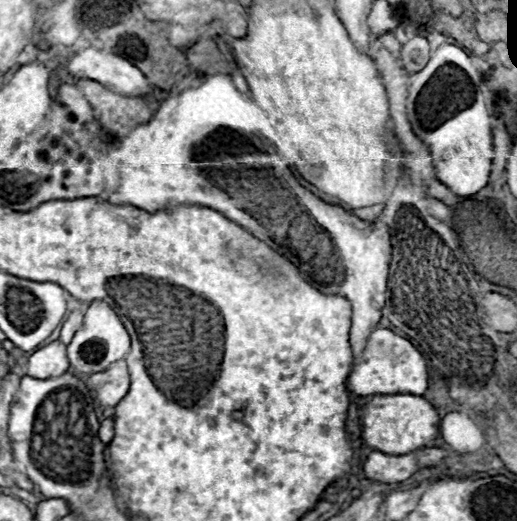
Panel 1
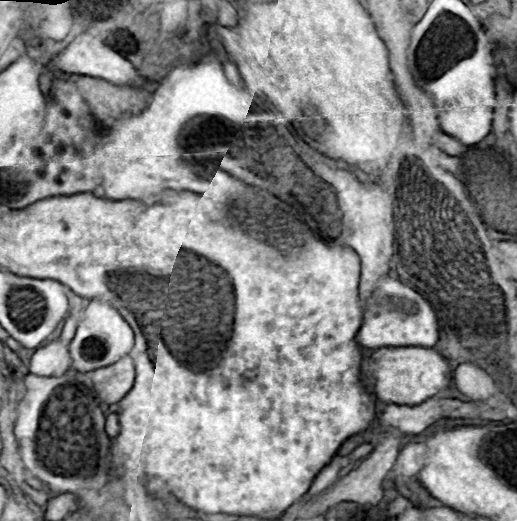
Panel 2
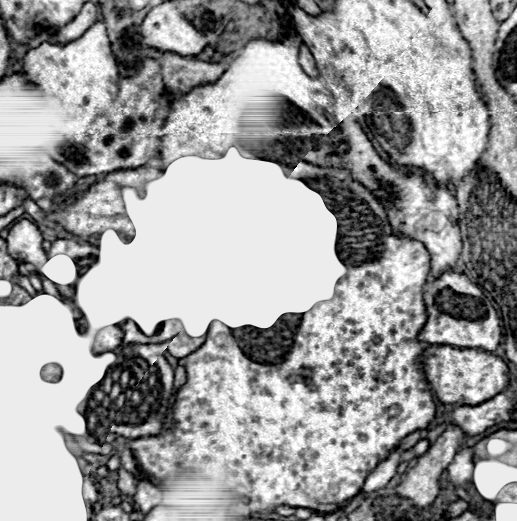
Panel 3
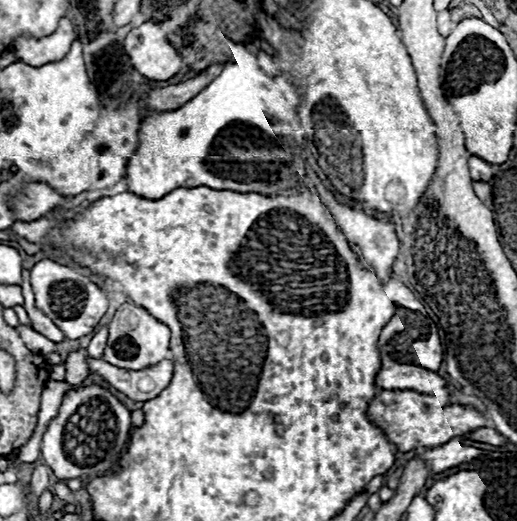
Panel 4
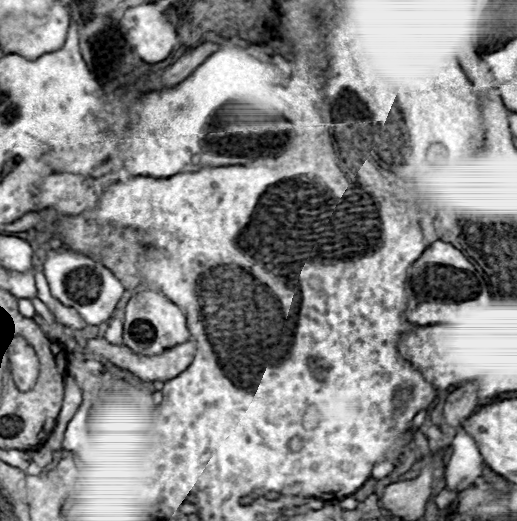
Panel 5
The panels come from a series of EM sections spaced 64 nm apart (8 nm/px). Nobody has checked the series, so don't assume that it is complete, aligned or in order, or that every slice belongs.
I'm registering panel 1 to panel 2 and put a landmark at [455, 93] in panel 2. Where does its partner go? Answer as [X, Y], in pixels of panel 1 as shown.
[454, 143]

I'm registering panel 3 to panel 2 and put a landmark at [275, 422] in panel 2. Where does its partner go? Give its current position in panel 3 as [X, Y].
[335, 414]

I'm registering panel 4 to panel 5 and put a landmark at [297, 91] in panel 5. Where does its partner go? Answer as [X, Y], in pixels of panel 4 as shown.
[279, 94]

